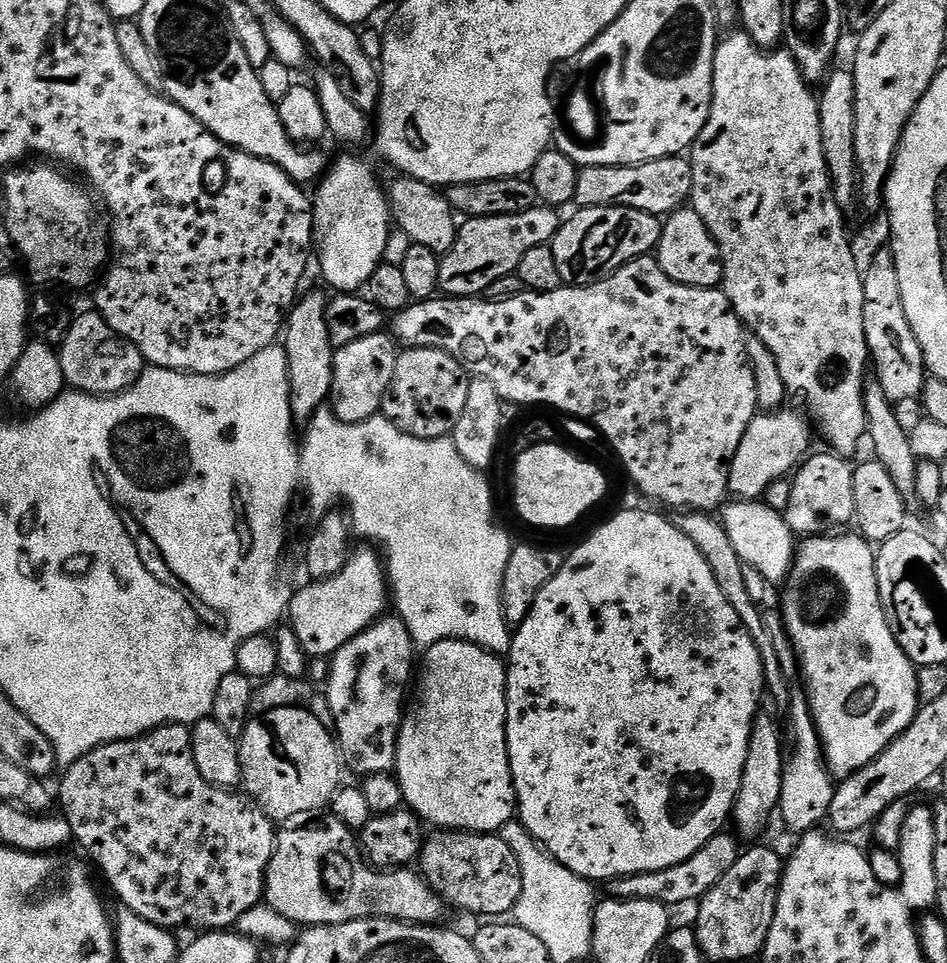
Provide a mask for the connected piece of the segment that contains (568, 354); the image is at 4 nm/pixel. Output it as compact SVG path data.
M651 255L639 256L636 260L631 260L629 264L622 265L613 276L608 276L605 280L600 280L596 284L585 284L583 286L561 286L558 290L553 292L529 292L527 290L519 292L516 296L508 296L505 300L489 300L487 298L477 298L474 296L453 296L451 298L433 298L430 300L418 300L409 303L407 308L400 309L395 313L390 320L391 335L394 337L397 345L401 349L407 350L410 348L436 348L439 352L450 354L450 358L454 358L464 371L471 374L473 377L481 380L489 380L494 382L494 390L498 390L500 398L504 402L514 400L548 400L549 403L558 404L562 408L571 409L572 412L578 412L581 416L591 416L592 420L600 424L608 436L612 437L612 443L616 444L620 453L627 460L628 468L632 470L632 474L636 476L636 480L643 484L643 488L647 489L654 496L658 496L659 500L669 501L671 509L674 510L691 510L694 512L707 512L709 514L715 513L717 509L725 503L726 497L729 495L728 490L728 475L730 474L730 466L734 454L738 454L738 446L742 442L742 438L746 434L746 430L750 426L750 422L758 414L756 403L758 402L758 394L754 390L754 370L748 361L746 354L746 342L744 341L746 329L740 323L738 314L732 308L732 303L726 298L726 294L720 288L691 288L690 286L682 286L678 282L674 282L662 270L662 266Z

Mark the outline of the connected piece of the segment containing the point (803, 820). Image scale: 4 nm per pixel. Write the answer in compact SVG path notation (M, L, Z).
M802 690L793 691L788 697L786 711L788 711L786 732L790 737L790 751L787 753L784 765L778 816L784 819L784 824L790 831L805 834L817 829L818 824L823 825L827 821L830 802L836 789L834 777L824 758L824 749L820 747L820 735L817 734L812 721L807 694Z

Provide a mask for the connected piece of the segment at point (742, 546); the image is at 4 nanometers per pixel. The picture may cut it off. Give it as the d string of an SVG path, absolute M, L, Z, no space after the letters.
M732 498L723 505L718 519L743 564L758 570L769 585L780 586L787 581L788 573L792 571L792 561L796 559L798 540L781 513L771 509L763 499Z

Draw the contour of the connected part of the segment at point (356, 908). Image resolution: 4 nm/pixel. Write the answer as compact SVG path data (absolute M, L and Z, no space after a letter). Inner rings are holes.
M324 814L305 828L281 831L266 870L263 903L296 926L341 924L351 920L403 920L431 925L440 916L442 901L428 887L423 875L407 867L377 870L361 862L362 849L353 829ZM325 815L325 816L324 816ZM324 816L324 817L323 817ZM416 875L416 876L415 876Z

